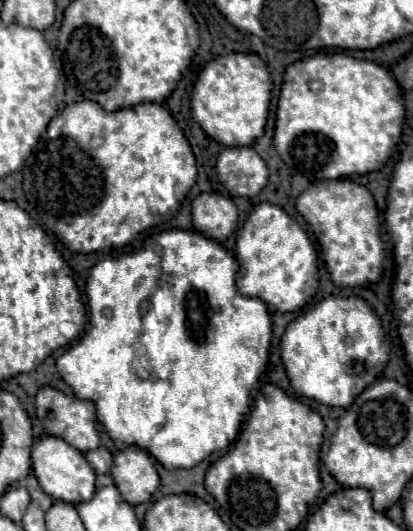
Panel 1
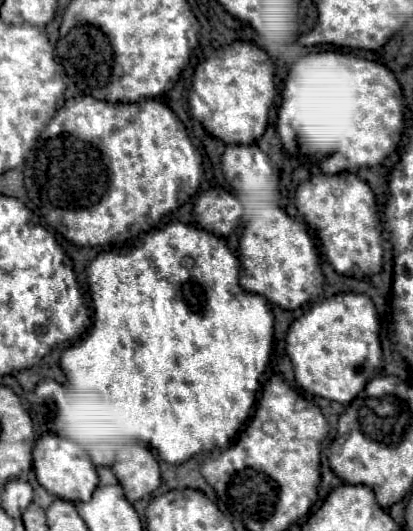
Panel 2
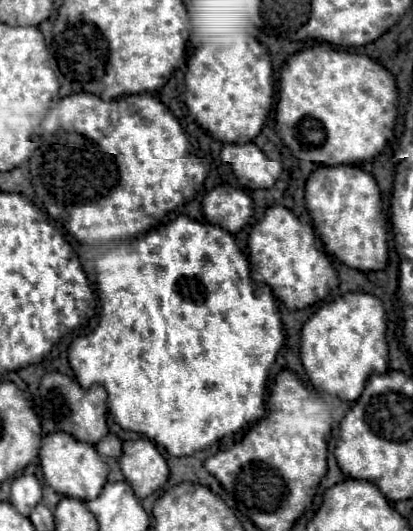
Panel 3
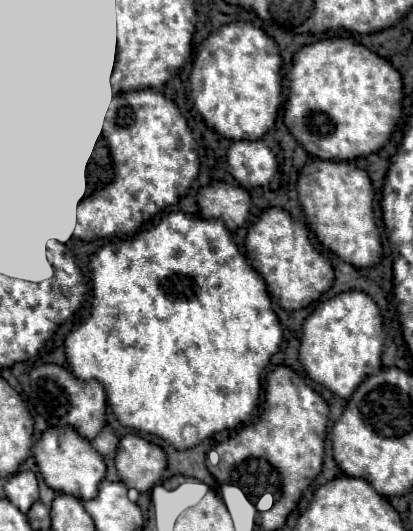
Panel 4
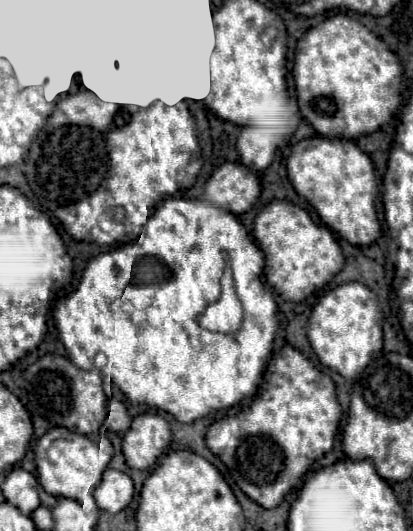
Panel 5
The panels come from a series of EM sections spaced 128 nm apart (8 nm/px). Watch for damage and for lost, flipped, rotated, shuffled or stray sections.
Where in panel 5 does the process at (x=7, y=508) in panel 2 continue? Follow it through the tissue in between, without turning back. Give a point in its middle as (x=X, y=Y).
(x=20, y=487)

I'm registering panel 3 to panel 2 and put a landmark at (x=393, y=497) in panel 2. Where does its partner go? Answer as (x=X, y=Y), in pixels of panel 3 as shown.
(x=399, y=497)

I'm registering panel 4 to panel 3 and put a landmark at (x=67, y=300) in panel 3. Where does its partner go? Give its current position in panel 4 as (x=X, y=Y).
(x=61, y=300)

